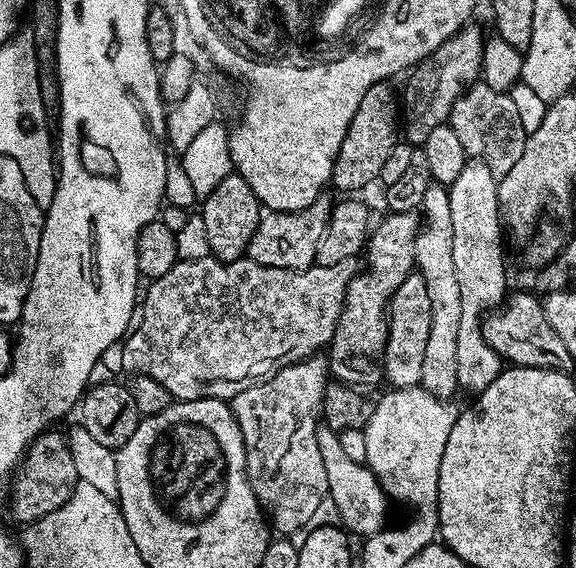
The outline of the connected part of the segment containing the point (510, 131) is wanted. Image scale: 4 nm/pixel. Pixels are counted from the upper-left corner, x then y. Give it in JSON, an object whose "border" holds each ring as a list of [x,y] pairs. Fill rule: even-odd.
{"border":[[[476,83],[459,96],[457,103],[453,103],[453,111],[449,118],[449,124],[461,141],[466,156],[476,161],[483,161],[489,167],[489,171],[495,173],[496,178],[505,176],[513,167],[513,163],[521,159],[521,151],[525,151],[527,142],[528,130],[523,129],[523,117],[519,114],[519,105],[511,96],[510,92],[502,93],[488,85]]]}

